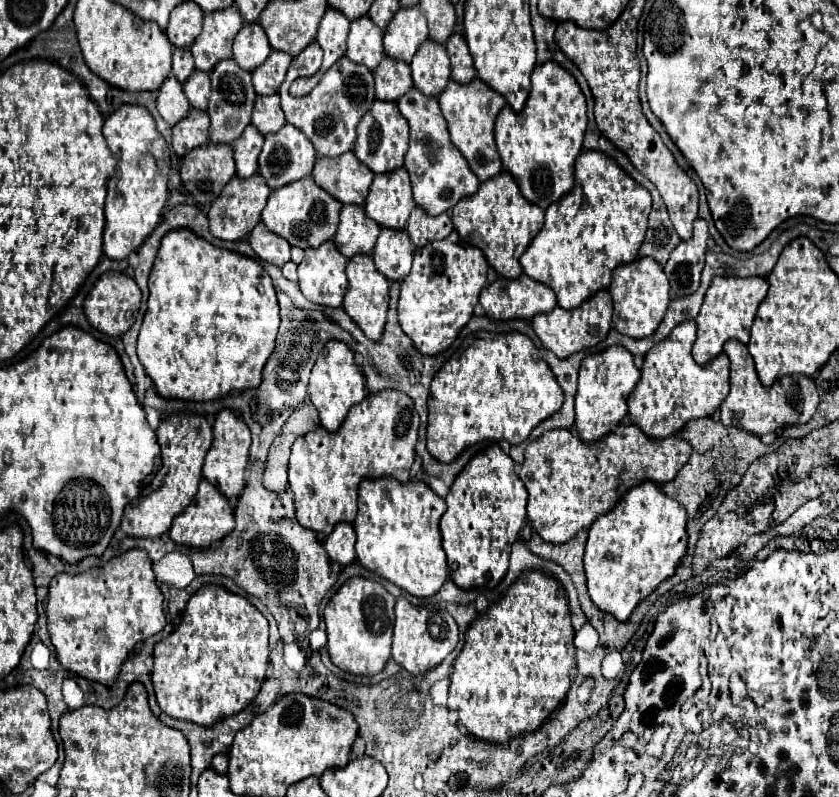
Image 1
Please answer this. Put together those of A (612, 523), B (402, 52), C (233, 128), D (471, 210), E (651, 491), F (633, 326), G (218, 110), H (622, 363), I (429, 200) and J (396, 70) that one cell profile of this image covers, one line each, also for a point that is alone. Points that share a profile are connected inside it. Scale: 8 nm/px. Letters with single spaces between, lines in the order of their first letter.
A E
B
C G
D
F
H
I
J

